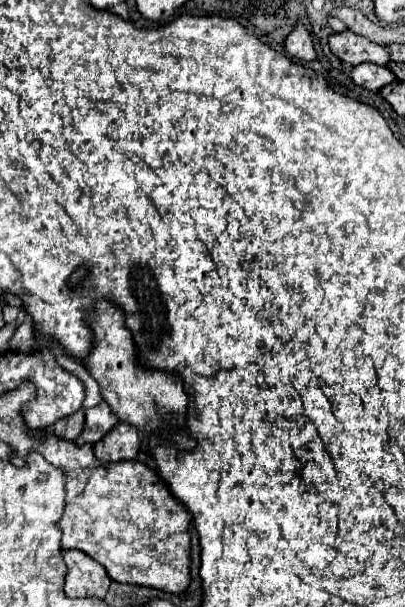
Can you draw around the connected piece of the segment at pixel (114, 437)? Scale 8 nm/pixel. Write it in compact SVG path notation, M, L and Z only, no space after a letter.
M117 424L111 432L103 436L95 444L95 454L101 462L119 462L119 460L133 460L141 452L139 432L131 424Z

